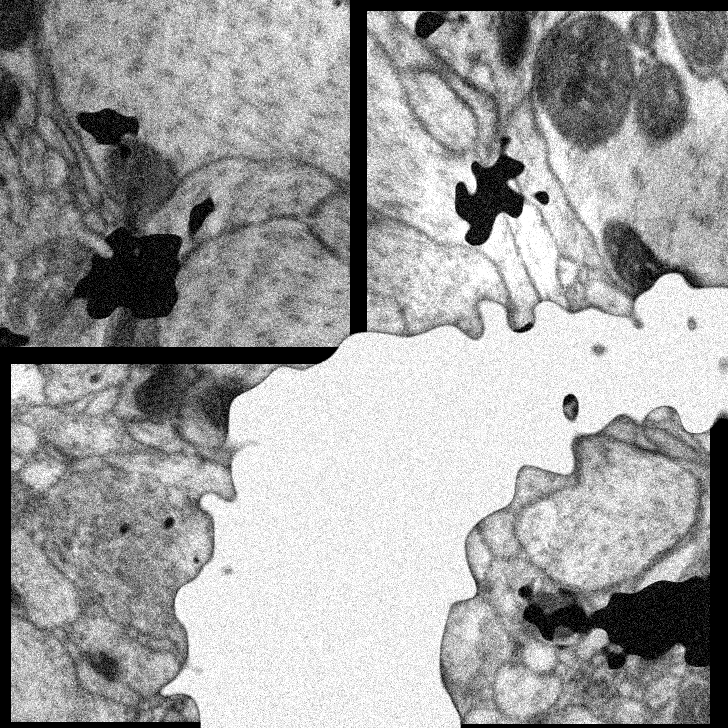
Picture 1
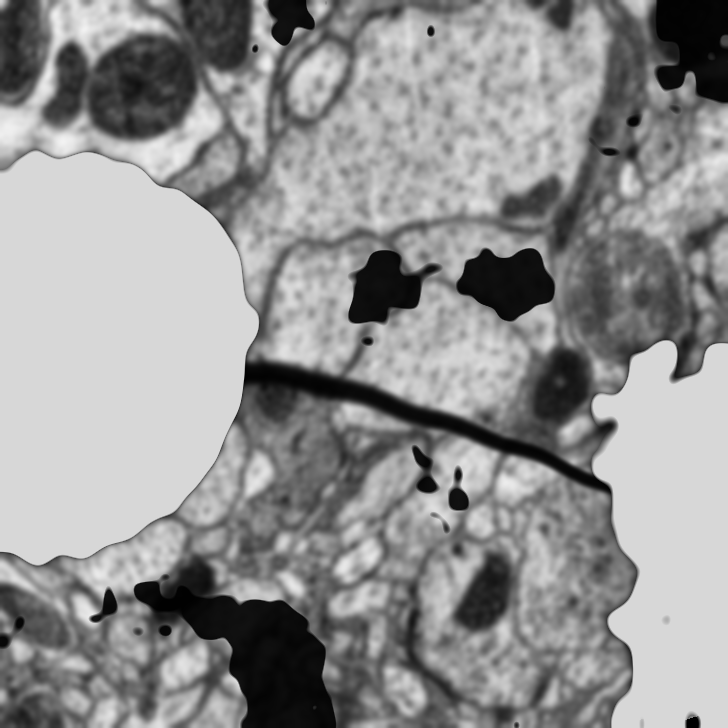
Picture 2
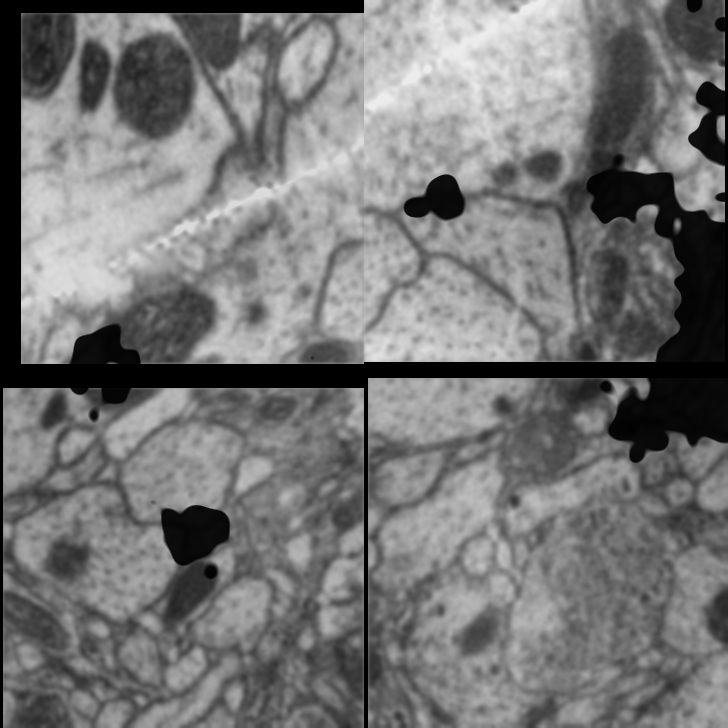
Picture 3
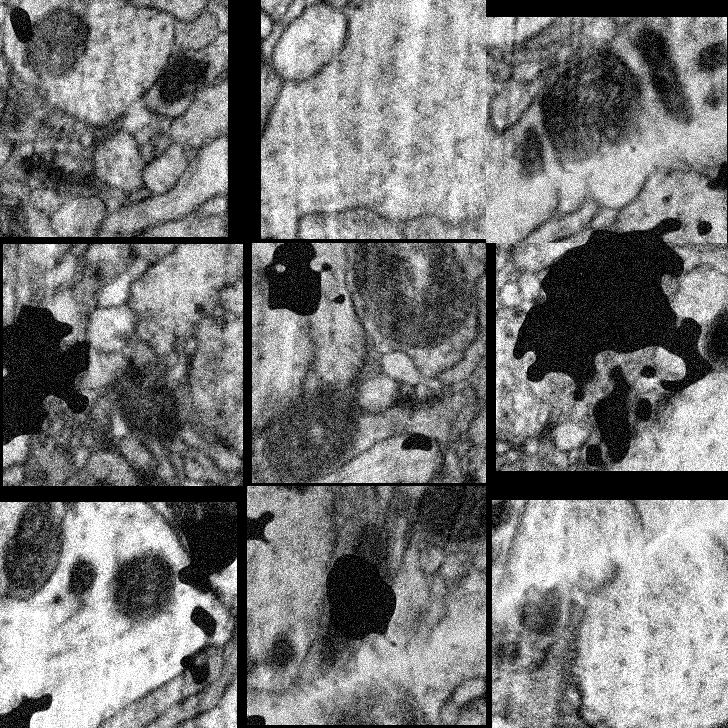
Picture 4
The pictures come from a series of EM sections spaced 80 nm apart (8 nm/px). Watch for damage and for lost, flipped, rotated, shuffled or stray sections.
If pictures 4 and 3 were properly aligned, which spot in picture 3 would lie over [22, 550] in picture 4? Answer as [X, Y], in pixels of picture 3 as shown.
[34, 43]

